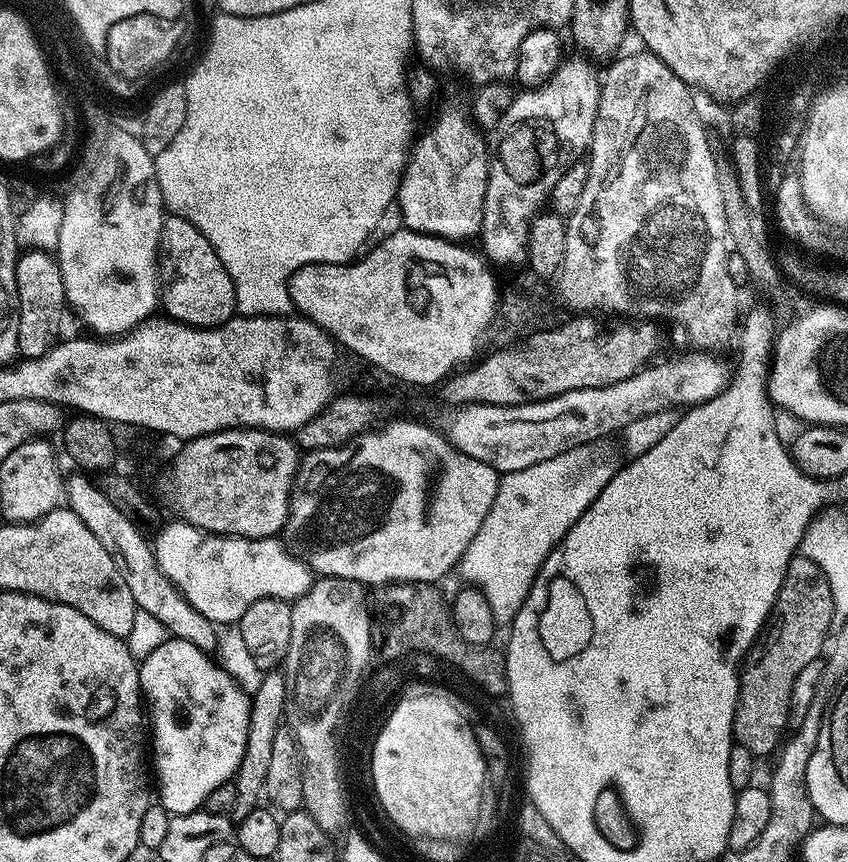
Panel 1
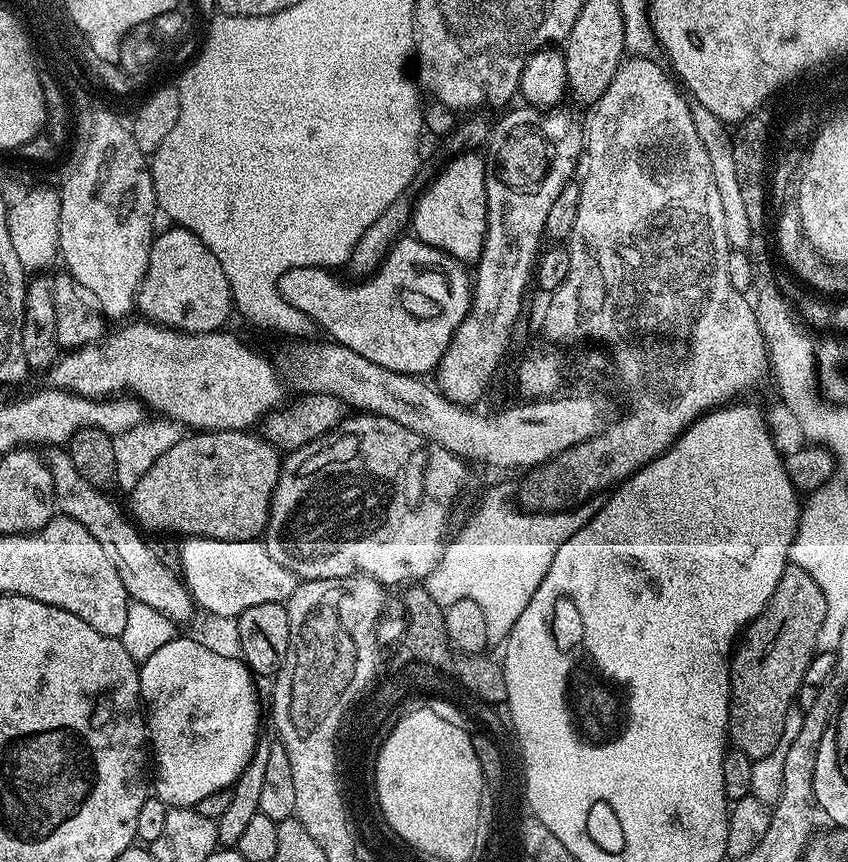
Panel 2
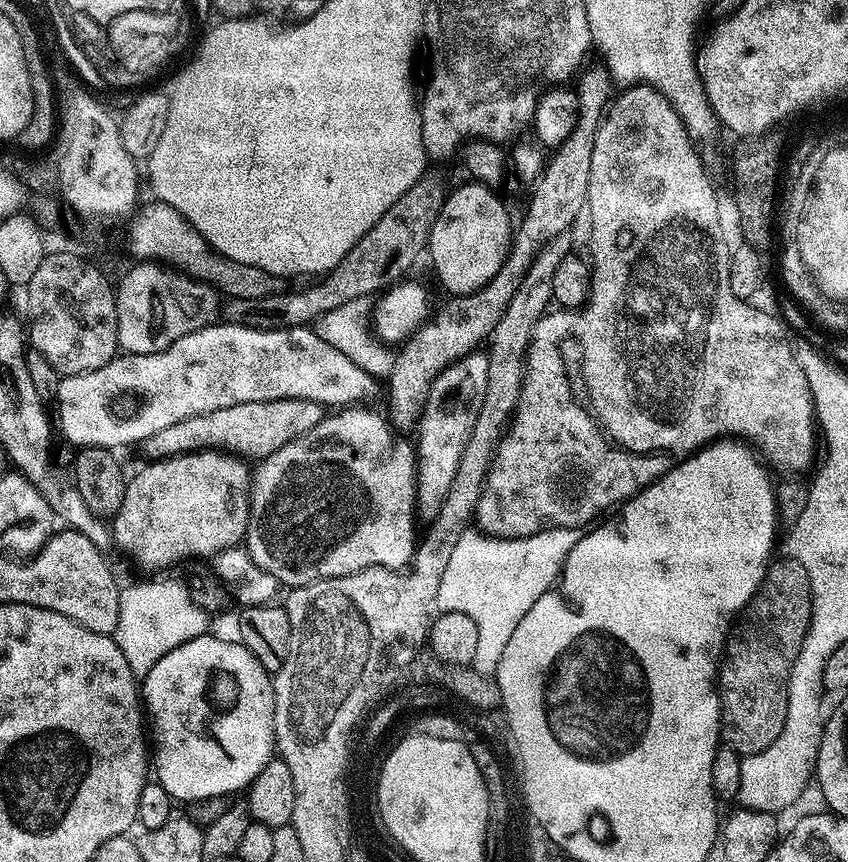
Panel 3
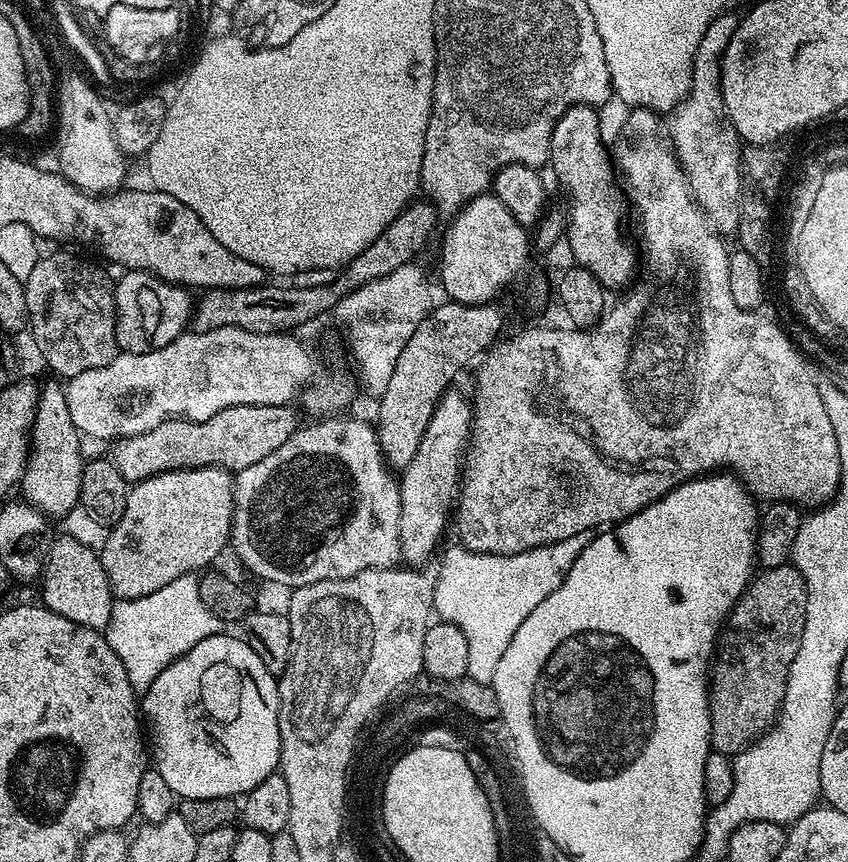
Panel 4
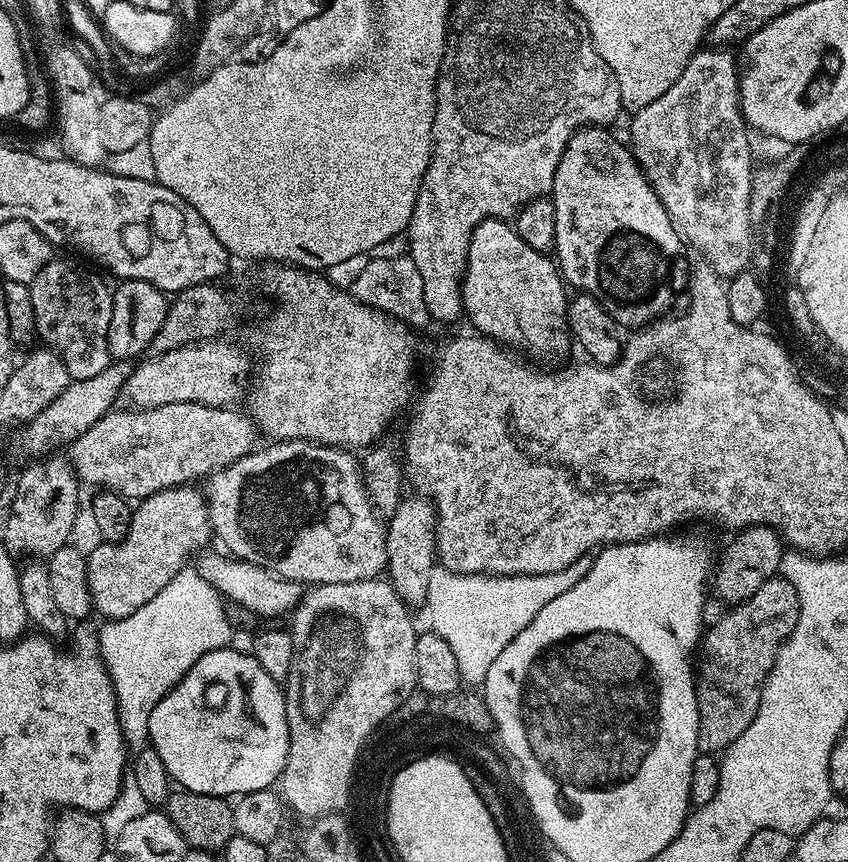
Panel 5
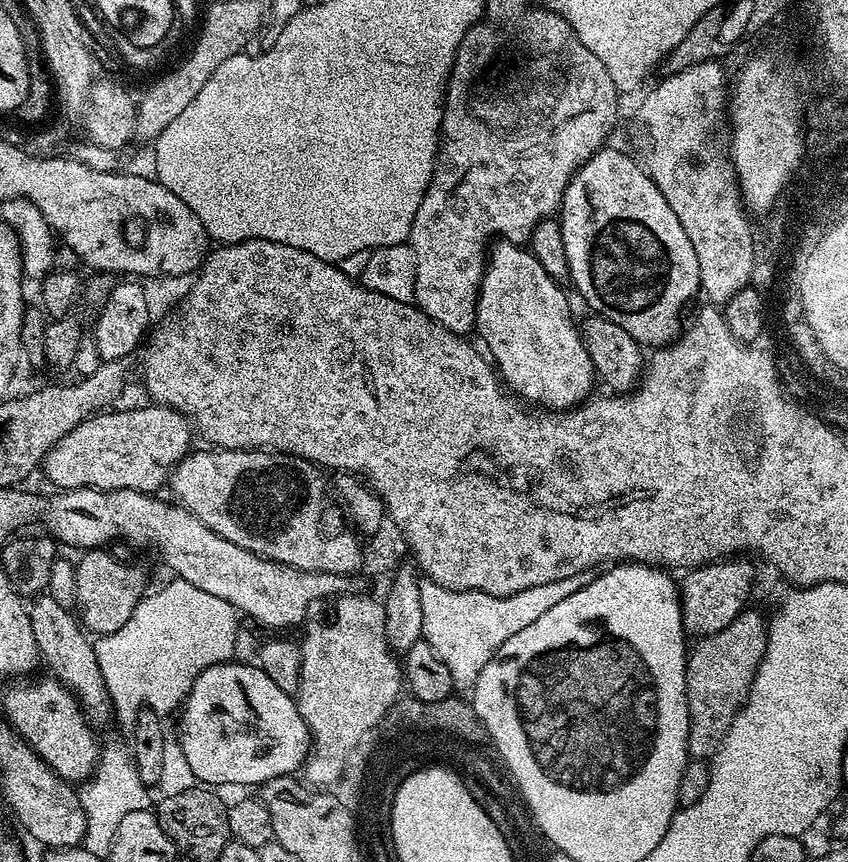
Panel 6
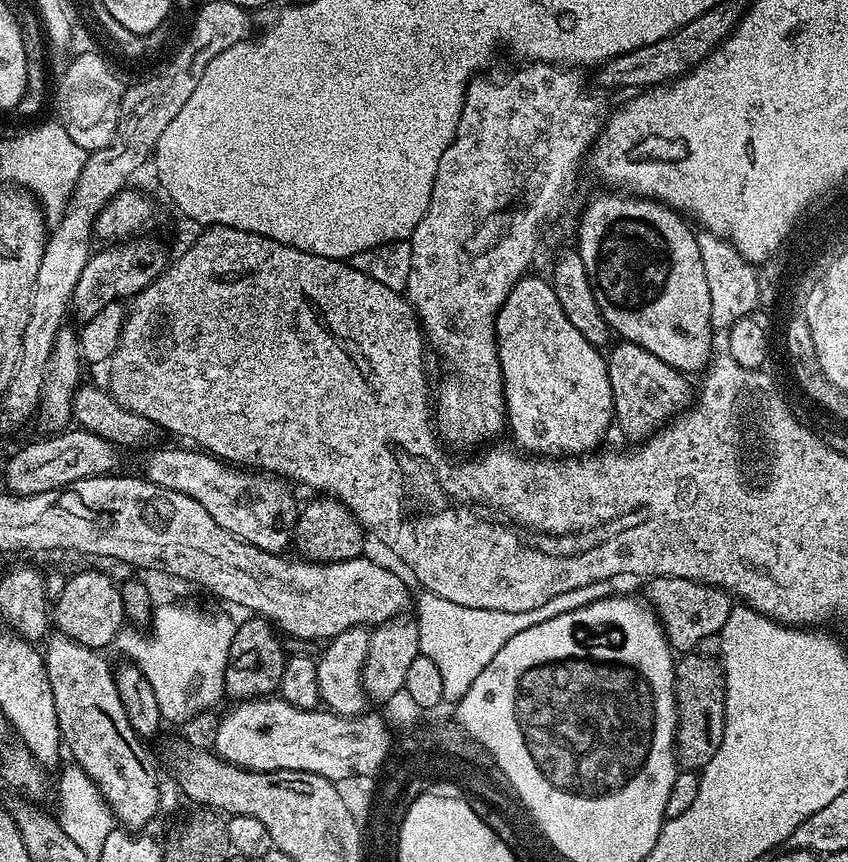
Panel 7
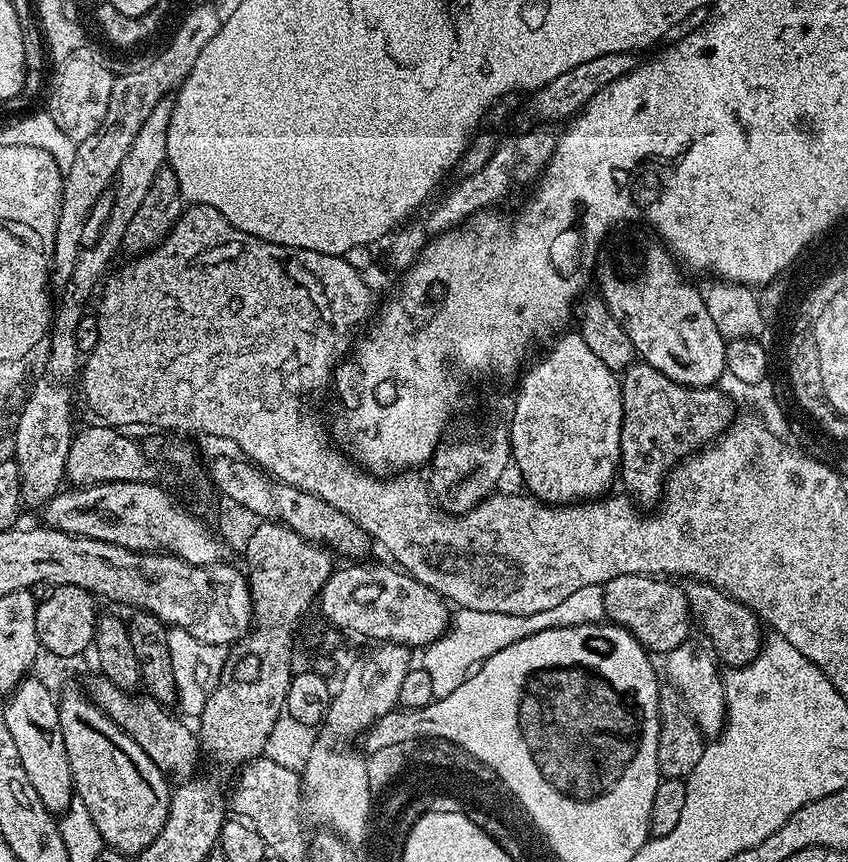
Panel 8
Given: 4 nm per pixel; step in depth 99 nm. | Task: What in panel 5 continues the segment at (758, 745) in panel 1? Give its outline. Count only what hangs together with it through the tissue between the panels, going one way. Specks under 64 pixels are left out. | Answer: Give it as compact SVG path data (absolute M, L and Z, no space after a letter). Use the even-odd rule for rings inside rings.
M777 574L762 582L762 586L758 586L758 590L750 594L750 598L725 612L728 613L712 629L709 627L703 633L702 643L698 648L698 671L695 673L700 719L698 749L704 754L723 753L724 749L735 742L738 734L742 734L742 730L750 726L760 705L760 692L764 689L764 680L774 666L780 645L788 639L792 628L798 622L800 603L794 586Z

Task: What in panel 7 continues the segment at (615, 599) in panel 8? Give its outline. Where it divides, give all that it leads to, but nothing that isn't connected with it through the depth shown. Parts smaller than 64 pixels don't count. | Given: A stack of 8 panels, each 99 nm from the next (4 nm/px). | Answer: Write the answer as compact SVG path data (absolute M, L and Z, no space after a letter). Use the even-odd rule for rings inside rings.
M651 577L643 585L642 596L656 613L668 645L680 654L699 649L702 640L715 637L722 626L726 626L726 618L730 618L730 610L734 607L733 597L724 589L694 582L690 578Z

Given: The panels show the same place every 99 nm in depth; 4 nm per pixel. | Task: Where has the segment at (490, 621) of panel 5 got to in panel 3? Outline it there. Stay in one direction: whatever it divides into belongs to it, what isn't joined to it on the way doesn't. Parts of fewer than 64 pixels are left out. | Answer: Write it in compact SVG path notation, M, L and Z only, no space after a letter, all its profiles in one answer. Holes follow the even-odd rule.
M547 528L538 534L509 540L502 536L490 536L481 530L469 530L458 538L458 546L454 546L450 563L442 573L442 582L438 582L435 607L440 612L467 614L474 621L474 626L478 626L478 647L470 666L478 670L478 674L495 677L498 662L502 662L502 653L506 651L506 642L510 642L518 622L522 622L522 618L526 618L526 610L530 610L530 606L534 606L534 602L538 602L538 598L542 598L542 594L549 592L559 581L566 558L581 535L578 528Z

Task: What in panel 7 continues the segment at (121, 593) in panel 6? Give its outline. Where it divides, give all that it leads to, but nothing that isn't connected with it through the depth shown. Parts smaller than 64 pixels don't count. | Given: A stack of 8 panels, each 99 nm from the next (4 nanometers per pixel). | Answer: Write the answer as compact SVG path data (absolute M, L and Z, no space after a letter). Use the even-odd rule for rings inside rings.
M96 568L69 575L62 586L62 594L58 594L51 605L50 620L59 635L74 638L74 642L87 648L104 650L107 644L109 647L115 641L126 624L119 583Z

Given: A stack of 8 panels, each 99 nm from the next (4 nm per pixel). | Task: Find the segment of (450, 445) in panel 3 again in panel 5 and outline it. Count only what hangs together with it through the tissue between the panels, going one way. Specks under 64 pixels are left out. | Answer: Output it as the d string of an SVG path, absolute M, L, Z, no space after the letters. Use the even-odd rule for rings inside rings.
M416 494L413 500L401 499L398 510L387 521L386 554L388 566L386 579L392 589L402 598L402 602L409 606L427 605L430 590L430 574L438 567L438 553L436 550L436 530L438 521L436 510L431 500Z

